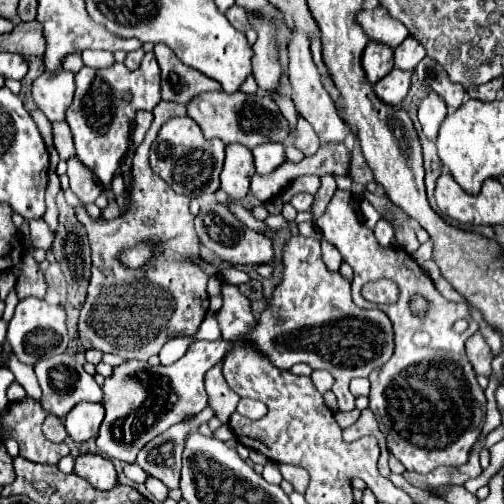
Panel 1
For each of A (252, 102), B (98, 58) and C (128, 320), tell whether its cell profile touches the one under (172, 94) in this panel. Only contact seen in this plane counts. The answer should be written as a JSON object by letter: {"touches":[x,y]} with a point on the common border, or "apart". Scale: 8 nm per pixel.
{"A":{"touches":[203,92]},"B":"apart","C":{"touches":[173,101]}}

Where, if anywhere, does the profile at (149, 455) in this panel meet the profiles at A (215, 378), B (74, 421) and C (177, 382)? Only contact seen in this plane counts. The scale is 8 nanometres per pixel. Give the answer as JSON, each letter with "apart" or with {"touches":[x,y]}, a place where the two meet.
{"A":{"touches":[212,410]},"B":"apart","C":{"touches":[155,438]}}

